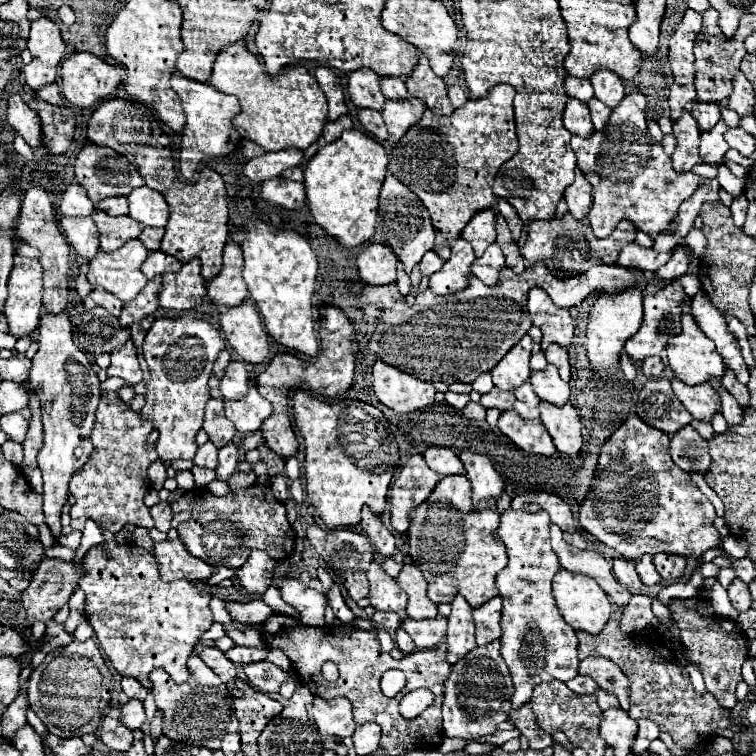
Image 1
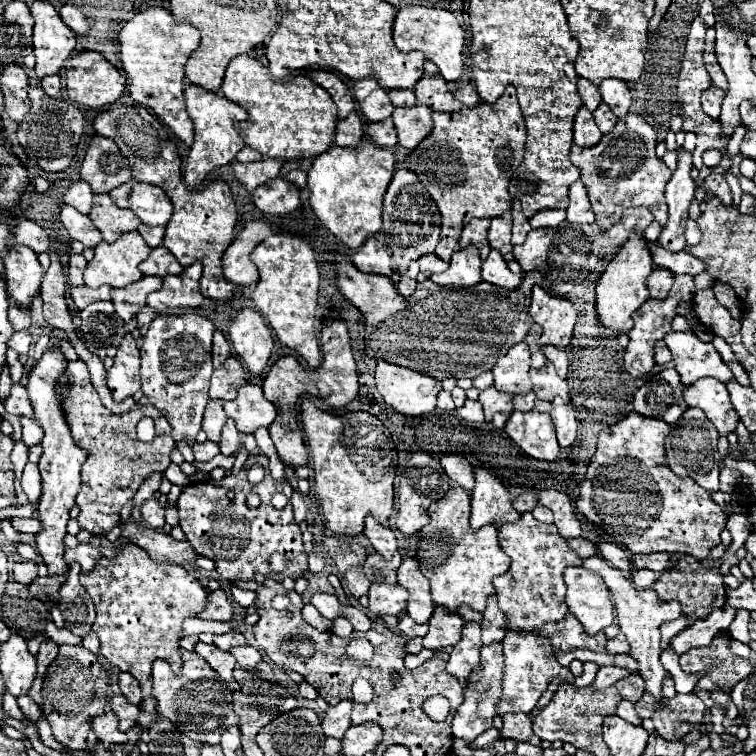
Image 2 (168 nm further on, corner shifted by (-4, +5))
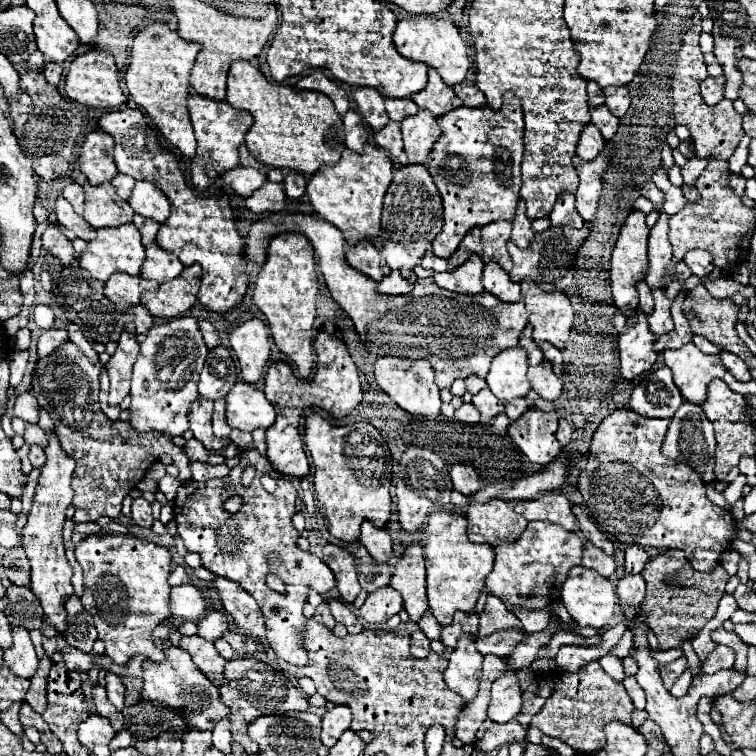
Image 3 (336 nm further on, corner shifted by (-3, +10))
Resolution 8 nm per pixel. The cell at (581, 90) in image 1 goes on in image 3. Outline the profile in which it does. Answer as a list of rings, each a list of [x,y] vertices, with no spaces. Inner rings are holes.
[[[588,82],[588,102],[590,102],[590,106],[602,106],[604,104],[604,92],[594,82]]]

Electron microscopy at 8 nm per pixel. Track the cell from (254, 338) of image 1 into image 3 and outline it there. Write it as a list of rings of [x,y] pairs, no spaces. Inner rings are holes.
[[[260,318],[246,320],[230,332],[230,346],[238,356],[244,382],[258,382],[270,356],[270,334]]]

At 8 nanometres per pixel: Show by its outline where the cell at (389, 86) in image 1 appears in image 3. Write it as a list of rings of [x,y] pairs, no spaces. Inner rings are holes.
[[[388,98],[386,100],[386,112],[388,112],[390,120],[400,122],[402,118],[406,118],[410,114],[416,114],[418,106],[414,104],[412,98]]]

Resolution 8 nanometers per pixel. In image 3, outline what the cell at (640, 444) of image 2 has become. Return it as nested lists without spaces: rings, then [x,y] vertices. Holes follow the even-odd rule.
[[[616,410],[606,416],[594,430],[578,490],[600,530],[624,544],[684,550],[690,564],[706,572],[718,564],[720,552],[730,548],[732,540],[736,540],[736,522],[728,510],[706,498],[704,482],[696,470],[660,458],[660,444],[666,428],[668,420],[644,418],[632,410]],[[604,480],[612,480],[616,486],[602,486]]]

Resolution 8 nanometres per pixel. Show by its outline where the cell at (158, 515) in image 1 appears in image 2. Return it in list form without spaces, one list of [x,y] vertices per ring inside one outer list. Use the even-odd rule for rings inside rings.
[[[157,499],[143,501],[143,505],[141,505],[141,517],[153,529],[161,529],[165,525],[165,509],[157,503]]]

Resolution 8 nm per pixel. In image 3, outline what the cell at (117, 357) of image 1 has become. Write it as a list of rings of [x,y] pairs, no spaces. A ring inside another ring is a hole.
[[[122,332],[118,340],[118,348],[112,354],[110,362],[106,364],[108,376],[110,376],[110,404],[120,404],[124,396],[130,392],[130,378],[132,378],[132,366],[138,356],[138,342],[136,336],[130,332]]]

